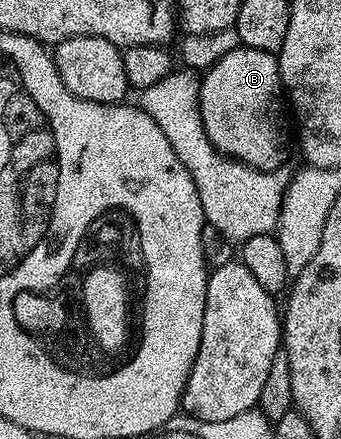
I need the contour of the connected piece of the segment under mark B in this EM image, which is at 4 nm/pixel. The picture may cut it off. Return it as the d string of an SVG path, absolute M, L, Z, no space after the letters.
M239 46L224 54L201 77L199 110L207 136L224 155L263 172L287 163L290 122L280 63L273 53Z

